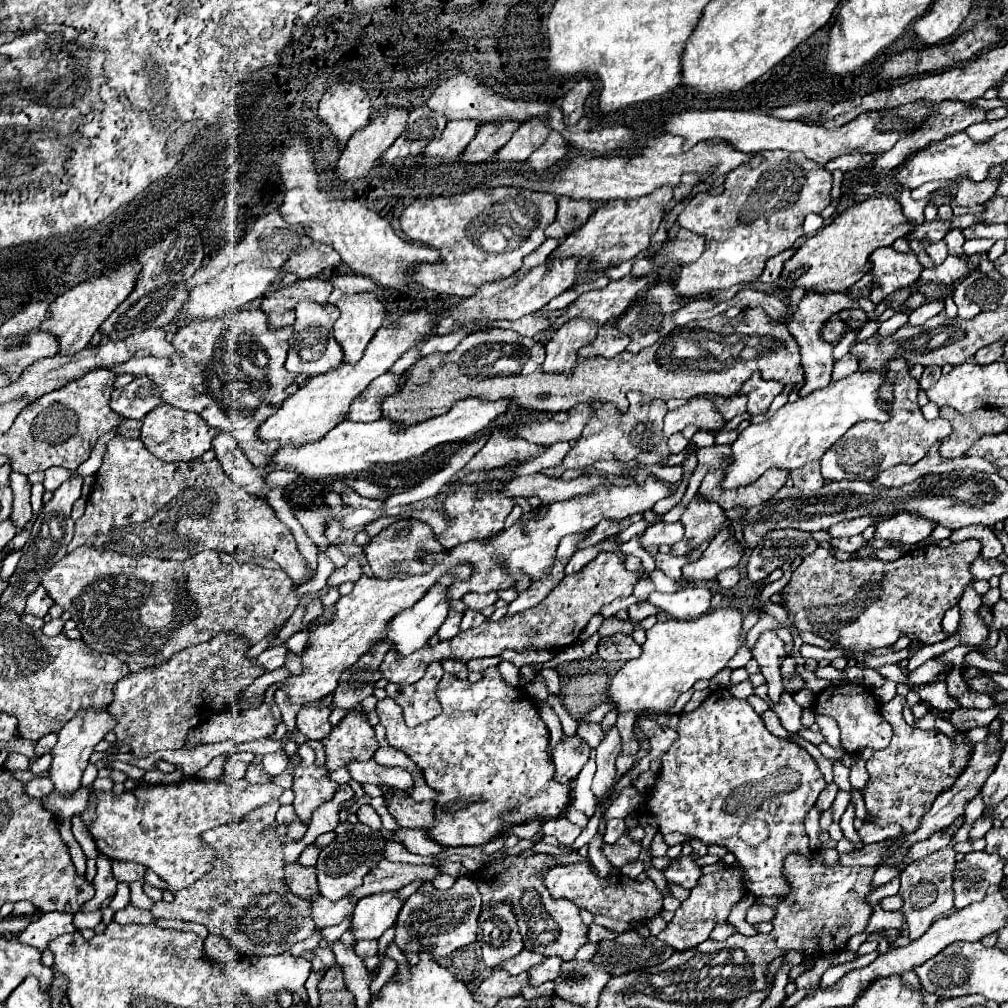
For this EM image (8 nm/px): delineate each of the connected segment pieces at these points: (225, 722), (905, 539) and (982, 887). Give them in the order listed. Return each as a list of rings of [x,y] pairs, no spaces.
[[[261,704],[259,708],[251,710],[225,710],[213,714],[209,720],[203,722],[203,726],[191,728],[185,736],[185,744],[199,746],[201,742],[211,744],[223,740],[249,742],[271,736],[275,732],[275,726],[277,720],[273,720],[273,714],[267,704]]]
[[[903,512],[903,514],[897,514],[893,518],[879,522],[873,538],[909,546],[909,544],[925,540],[933,532],[933,528],[935,528],[933,522],[927,522],[923,518],[915,518],[913,514]]]
[[[969,852],[953,870],[955,908],[961,910],[987,896],[987,886],[1003,880],[1003,860],[987,852]]]

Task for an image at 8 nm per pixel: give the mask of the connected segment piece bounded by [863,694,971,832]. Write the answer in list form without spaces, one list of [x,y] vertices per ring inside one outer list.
[[[895,694],[893,700],[881,706],[881,714],[893,726],[895,734],[885,750],[877,750],[873,758],[867,760],[867,772],[871,778],[863,790],[863,798],[875,824],[887,826],[897,822],[903,832],[911,832],[919,826],[919,818],[931,808],[931,802],[947,790],[947,786],[953,786],[955,778],[971,758],[971,748],[965,744],[963,734],[947,738],[937,730],[911,728],[903,720],[903,706],[905,696],[901,694]]]

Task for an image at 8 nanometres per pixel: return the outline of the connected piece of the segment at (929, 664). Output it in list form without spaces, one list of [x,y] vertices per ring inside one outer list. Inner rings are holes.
[[[927,660],[923,666],[919,666],[917,670],[913,670],[907,678],[909,678],[909,686],[919,686],[919,684],[927,684],[931,680],[935,680],[935,676],[939,674],[939,670],[949,668],[949,664],[939,664],[935,660]]]

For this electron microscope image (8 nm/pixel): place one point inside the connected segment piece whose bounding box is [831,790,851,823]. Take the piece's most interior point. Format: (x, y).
(843, 798)

